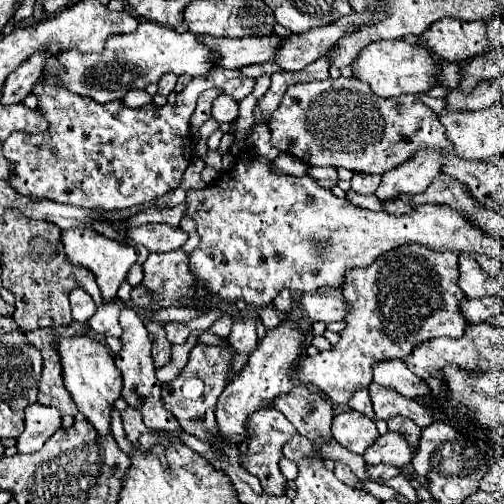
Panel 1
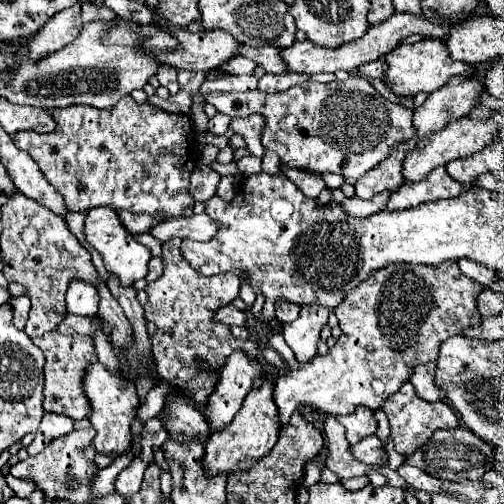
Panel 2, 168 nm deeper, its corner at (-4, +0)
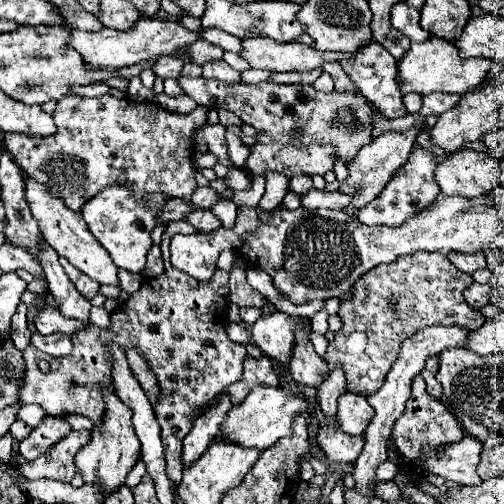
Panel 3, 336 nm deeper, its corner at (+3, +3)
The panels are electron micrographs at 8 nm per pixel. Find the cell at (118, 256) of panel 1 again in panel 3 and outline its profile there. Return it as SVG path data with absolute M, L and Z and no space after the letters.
M105 186L81 208L81 216L89 232L109 252L117 268L129 272L141 272L145 268L147 252L153 246L151 232L157 226L157 216L161 216L161 208L167 204L167 200L169 196L161 196L159 192L139 196L129 186Z

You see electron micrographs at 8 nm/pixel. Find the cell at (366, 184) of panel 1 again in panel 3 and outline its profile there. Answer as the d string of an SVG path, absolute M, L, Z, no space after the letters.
M425 126L421 128L411 128L407 132L385 132L379 138L375 138L371 144L367 144L365 148L361 148L357 152L357 156L353 158L353 164L347 164L349 176L339 184L339 192L345 192L349 196L353 196L353 208L345 208L347 216L355 216L357 210L365 208L365 204L369 204L373 198L377 198L381 194L381 190L385 188L385 184L391 180L391 176L405 164L405 160L411 154L411 148L415 146L417 134L425 130Z

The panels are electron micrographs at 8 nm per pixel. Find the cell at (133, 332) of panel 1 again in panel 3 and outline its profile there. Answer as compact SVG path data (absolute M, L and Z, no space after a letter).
M29 178L25 180L25 196L31 206L33 218L37 220L37 224L41 228L43 238L57 250L59 256L67 258L75 268L79 268L93 280L97 280L101 284L117 286L117 266L109 260L109 254L105 252L105 248L101 248L101 244L97 244L97 240L89 232L89 228L85 228L85 222L79 214L65 208L65 204L61 204L59 198L51 198L49 188L45 184L37 184L35 180L29 180Z

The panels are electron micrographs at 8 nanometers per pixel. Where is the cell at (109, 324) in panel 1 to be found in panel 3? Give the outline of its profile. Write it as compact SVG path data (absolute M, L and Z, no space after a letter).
M43 308L37 314L35 320L35 328L39 334L53 334L53 332L63 332L63 334L75 334L83 328L85 324L81 324L81 320L73 320L73 318L65 318L61 316L61 312L57 312L57 308Z

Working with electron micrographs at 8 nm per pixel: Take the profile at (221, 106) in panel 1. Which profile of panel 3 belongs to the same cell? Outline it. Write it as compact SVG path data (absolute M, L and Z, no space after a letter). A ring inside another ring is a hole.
M181 76L177 82L183 92L197 104L213 110L229 110L239 116L243 124L249 124L261 132L259 144L253 146L253 154L245 162L245 168L251 174L265 176L267 170L273 170L287 178L293 178L297 174L323 176L333 168L335 156L349 164L359 148L371 142L371 114L377 112L377 108L361 94L339 94L335 90L323 94L317 92L311 84L225 84L219 80L207 80L203 76ZM291 130L299 130L303 136L293 138Z

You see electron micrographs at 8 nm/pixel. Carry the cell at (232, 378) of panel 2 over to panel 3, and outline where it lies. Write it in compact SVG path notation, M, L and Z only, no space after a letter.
M221 396L221 402L213 410L207 410L193 422L193 428L183 440L183 466L191 466L201 458L201 454L209 448L211 440L219 432L231 408L231 400L227 396Z

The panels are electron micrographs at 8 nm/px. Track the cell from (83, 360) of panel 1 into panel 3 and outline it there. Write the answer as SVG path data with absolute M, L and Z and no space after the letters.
M105 392L105 404L107 404L105 416L101 424L93 428L91 442L85 448L81 448L75 456L75 466L83 478L83 484L99 484L103 502L105 498L109 498L109 494L117 492L125 484L125 478L131 472L131 468L137 464L139 450L141 450L141 444L133 432L131 410L111 392Z

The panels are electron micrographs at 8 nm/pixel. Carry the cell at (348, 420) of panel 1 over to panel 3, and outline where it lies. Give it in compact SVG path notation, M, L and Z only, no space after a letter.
M345 392L339 398L339 422L341 430L347 434L363 434L365 424L373 420L373 406L369 406L367 398L355 392Z

